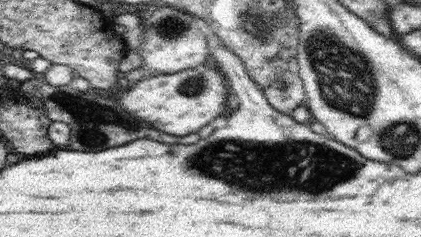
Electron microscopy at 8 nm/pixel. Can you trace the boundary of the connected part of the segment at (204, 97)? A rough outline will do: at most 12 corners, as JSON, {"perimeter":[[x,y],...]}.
{"perimeter":[[204,63],[140,78],[126,114],[174,136],[229,113],[224,73]]}

